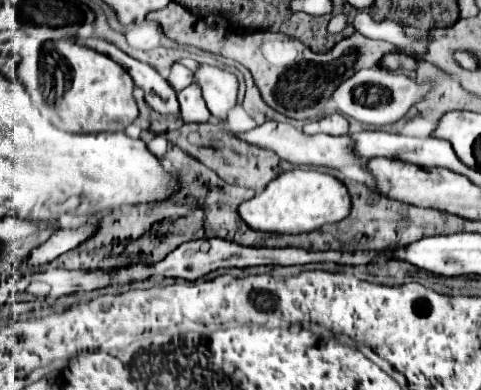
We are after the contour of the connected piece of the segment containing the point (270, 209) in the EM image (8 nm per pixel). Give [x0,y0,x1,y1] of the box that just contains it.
[237,169,351,233]

